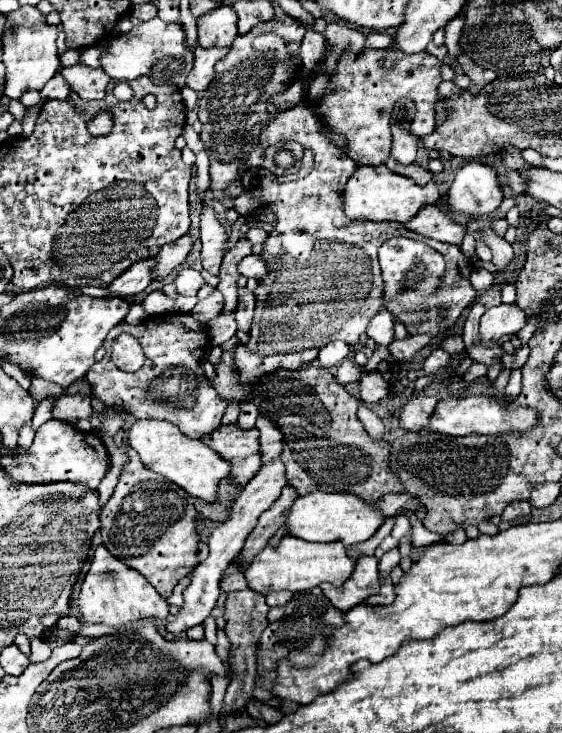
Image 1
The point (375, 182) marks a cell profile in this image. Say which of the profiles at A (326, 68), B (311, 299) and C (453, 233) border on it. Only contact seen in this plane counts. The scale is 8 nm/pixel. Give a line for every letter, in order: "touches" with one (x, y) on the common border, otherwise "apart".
A: touches (371, 164)
B: touches (361, 217)
C: touches (419, 210)

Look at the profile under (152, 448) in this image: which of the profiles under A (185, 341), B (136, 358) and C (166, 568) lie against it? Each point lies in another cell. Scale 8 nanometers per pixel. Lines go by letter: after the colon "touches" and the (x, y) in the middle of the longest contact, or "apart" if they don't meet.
A: touches (173, 424)
B: apart
C: touches (157, 472)

